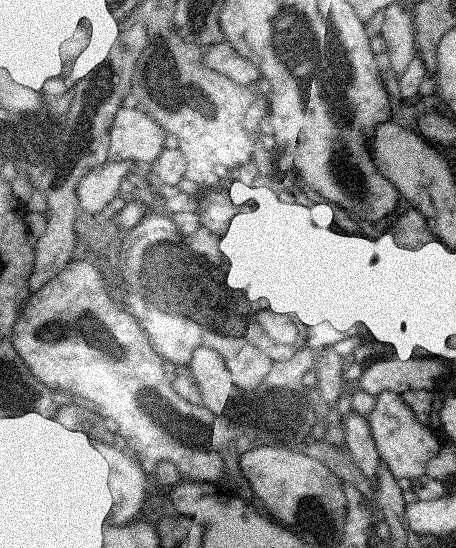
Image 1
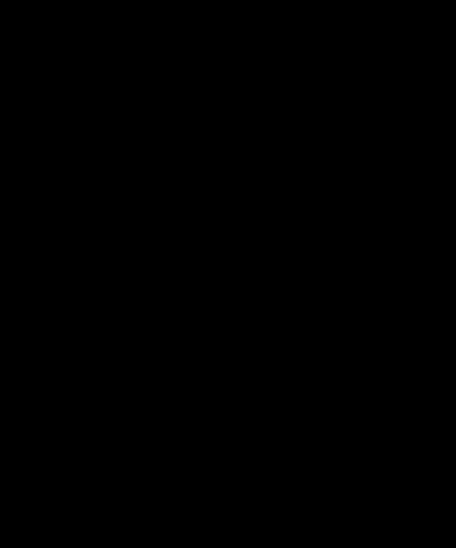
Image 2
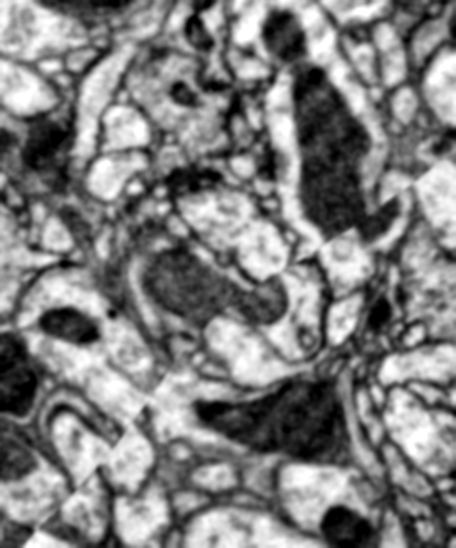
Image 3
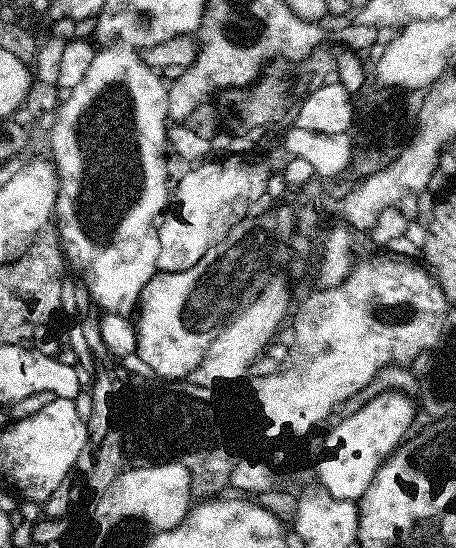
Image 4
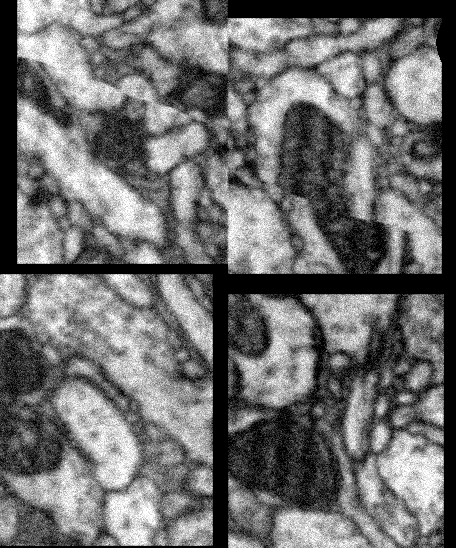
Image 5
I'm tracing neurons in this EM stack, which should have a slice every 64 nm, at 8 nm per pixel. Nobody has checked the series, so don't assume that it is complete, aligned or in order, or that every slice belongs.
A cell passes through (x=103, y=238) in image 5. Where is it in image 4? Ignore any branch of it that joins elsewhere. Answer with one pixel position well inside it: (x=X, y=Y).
(x=392, y=223)

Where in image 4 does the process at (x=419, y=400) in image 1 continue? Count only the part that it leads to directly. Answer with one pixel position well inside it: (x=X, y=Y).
(x=33, y=403)

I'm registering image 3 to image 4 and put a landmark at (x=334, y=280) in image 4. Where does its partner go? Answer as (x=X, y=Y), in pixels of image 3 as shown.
(x=115, y=305)

